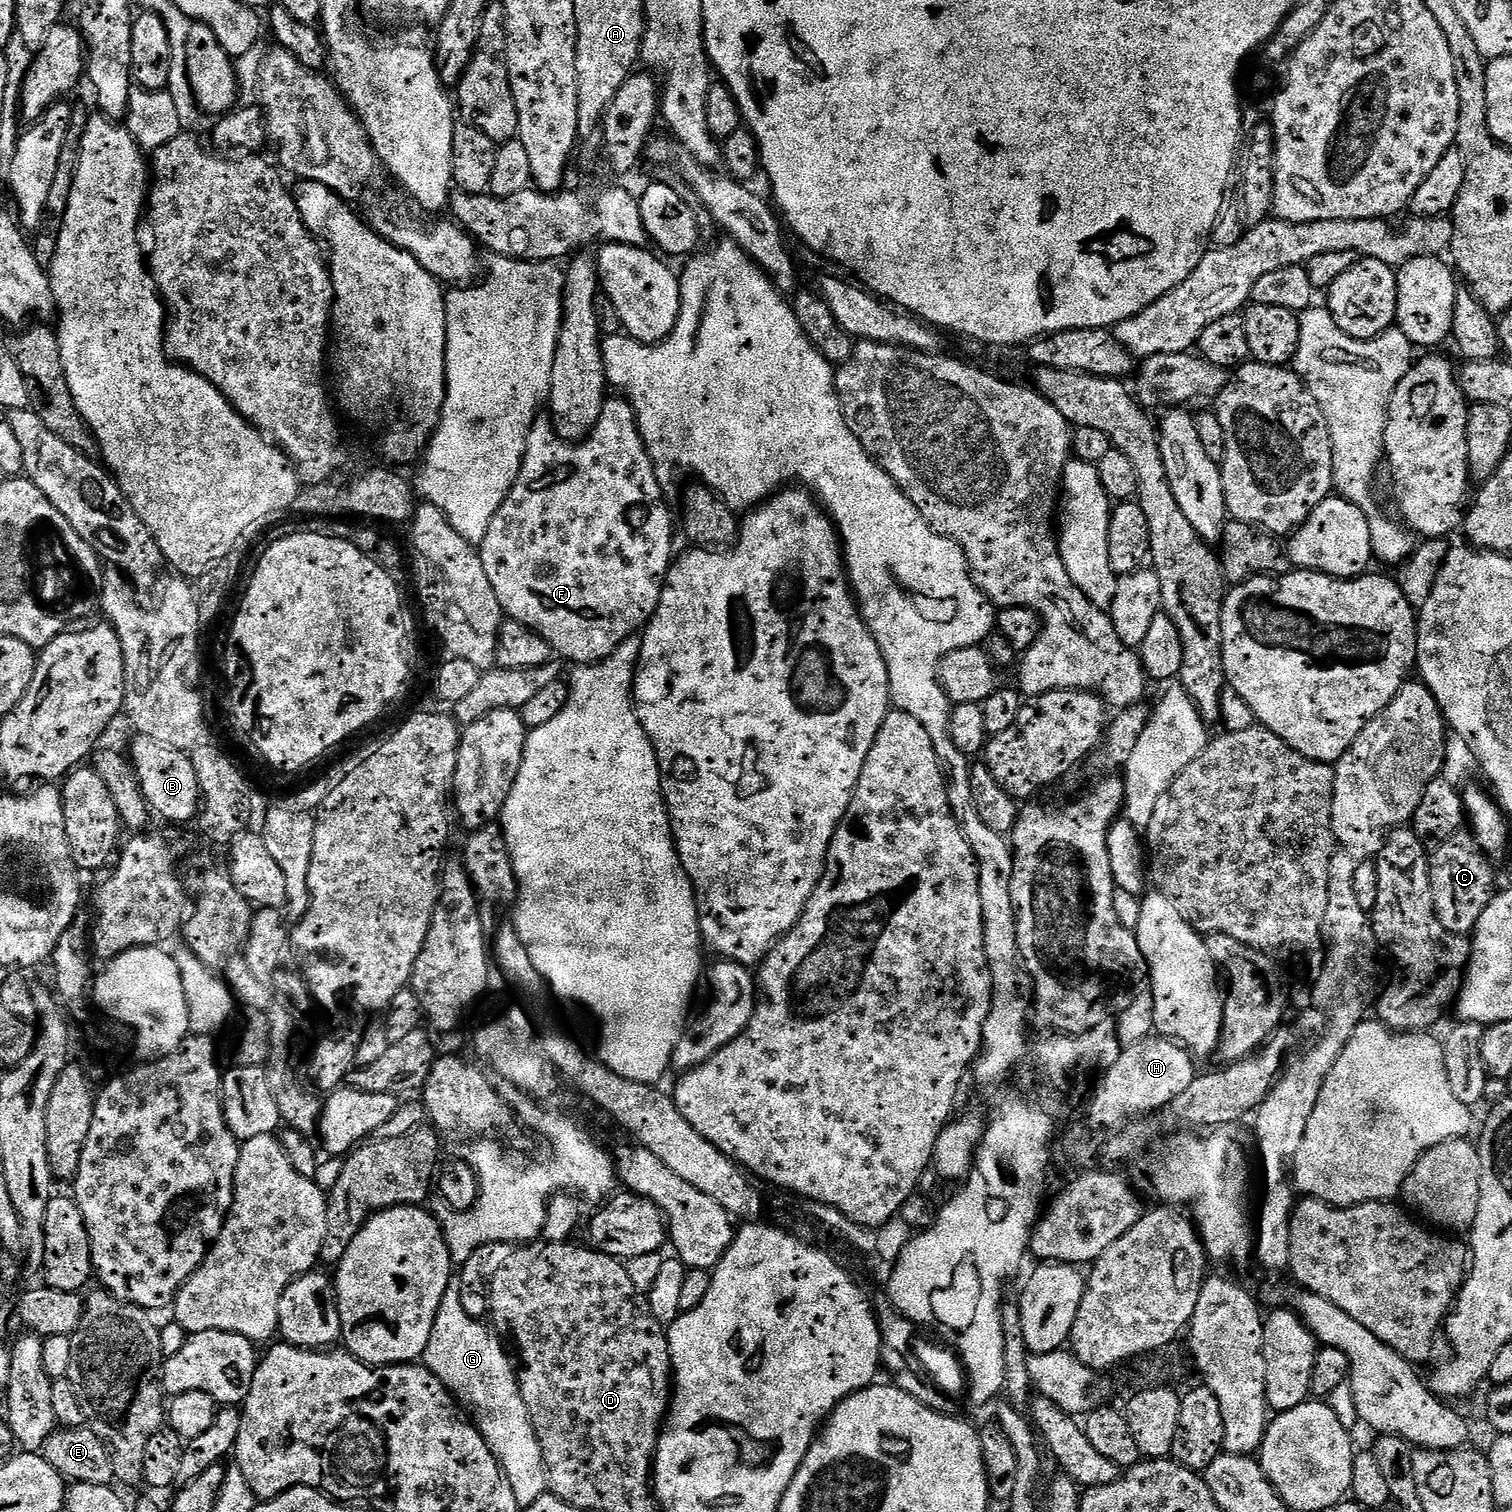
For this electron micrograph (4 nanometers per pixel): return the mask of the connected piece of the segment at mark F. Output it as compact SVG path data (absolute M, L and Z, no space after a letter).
M623 398L605 399L604 409L590 435L579 442L562 439L552 421L548 418L537 418L532 423L532 429L526 442L526 450L522 458L522 466L518 470L518 478L510 490L510 494L502 502L498 514L490 522L486 530L486 538L478 546L482 566L486 570L486 578L490 578L492 596L500 603L505 617L511 618L517 624L532 632L537 632L552 648L557 657L565 656L573 660L573 665L599 664L601 660L614 654L624 642L637 635L651 620L660 605L660 595L664 589L664 579L674 563L672 556L672 512L664 501L664 488L656 477L657 461L648 453L648 447L640 433L636 421L636 411Z

